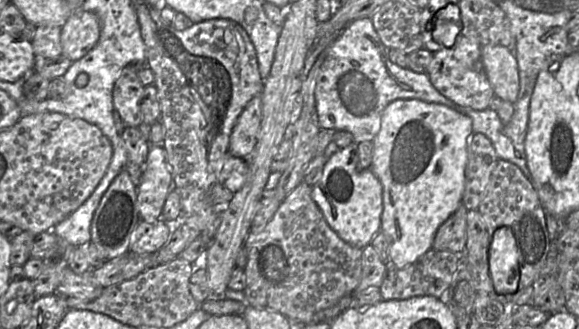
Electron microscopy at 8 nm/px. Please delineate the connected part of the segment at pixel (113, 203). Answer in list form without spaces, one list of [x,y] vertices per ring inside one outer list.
[[[126,168],[120,171],[103,194],[95,210],[90,232],[93,242],[106,260],[119,257],[130,250],[134,231],[140,222],[137,200],[137,186]]]

